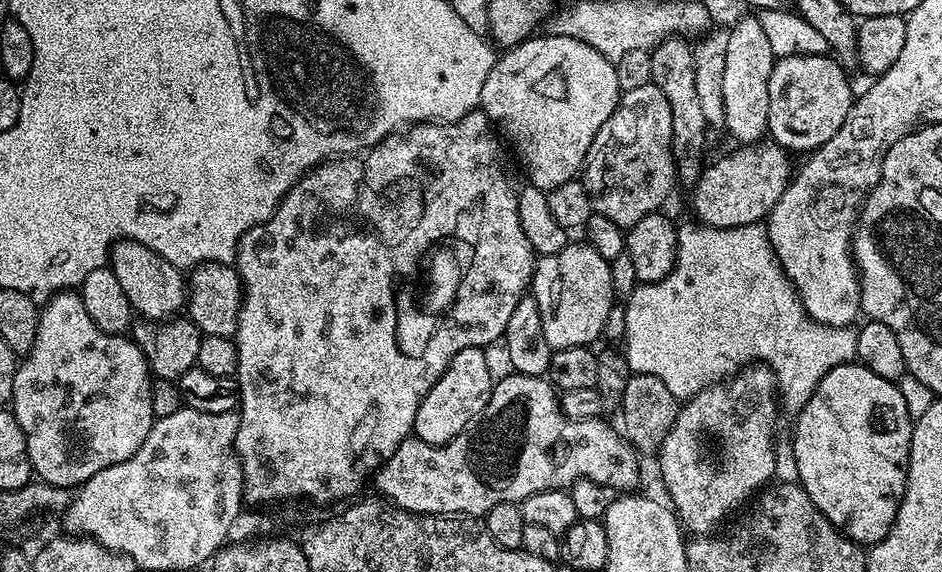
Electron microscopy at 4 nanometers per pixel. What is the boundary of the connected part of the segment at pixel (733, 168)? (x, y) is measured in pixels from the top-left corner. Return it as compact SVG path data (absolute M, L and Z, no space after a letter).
M775 142L749 144L735 149L721 160L711 161L691 189L695 219L710 228L737 228L761 223L788 189L794 168L788 165L789 153Z

